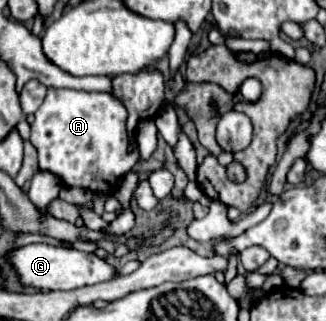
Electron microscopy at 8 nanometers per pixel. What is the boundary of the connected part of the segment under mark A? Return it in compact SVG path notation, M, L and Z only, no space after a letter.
M51 87L31 123L31 143L39 153L39 169L51 171L67 187L113 195L125 173L139 163L139 147L133 145L129 151L125 121L127 111L111 93Z

